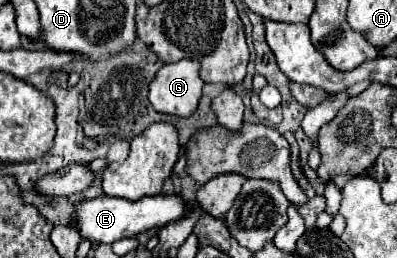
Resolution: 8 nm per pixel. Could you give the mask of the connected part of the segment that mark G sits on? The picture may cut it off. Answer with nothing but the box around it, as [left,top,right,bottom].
[149,59,203,117]

